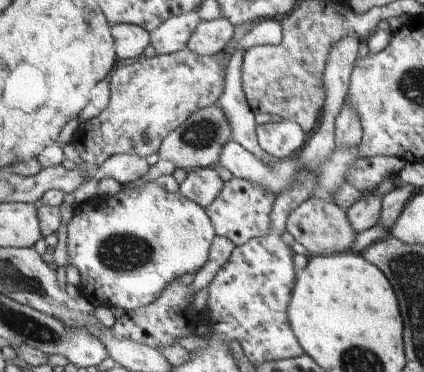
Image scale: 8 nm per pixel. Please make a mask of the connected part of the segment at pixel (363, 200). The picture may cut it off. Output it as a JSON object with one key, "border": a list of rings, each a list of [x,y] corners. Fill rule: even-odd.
{"border":[[[376,191],[363,193],[363,196],[346,210],[351,227],[356,231],[357,235],[379,223],[382,196]]]}

